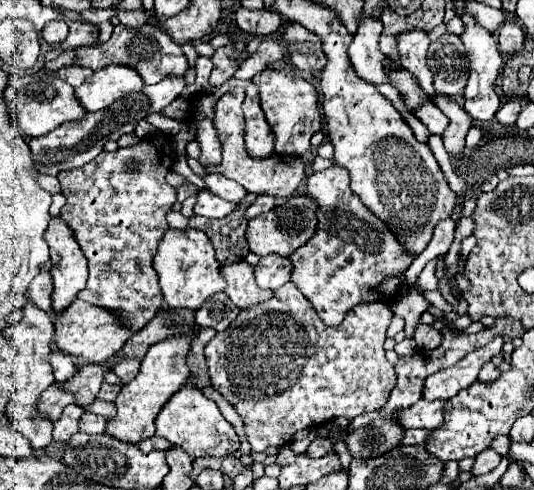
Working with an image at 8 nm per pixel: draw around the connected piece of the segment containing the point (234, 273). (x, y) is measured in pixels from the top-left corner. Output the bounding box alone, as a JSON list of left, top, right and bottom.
[221,261,273,309]

